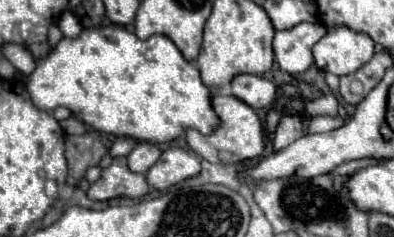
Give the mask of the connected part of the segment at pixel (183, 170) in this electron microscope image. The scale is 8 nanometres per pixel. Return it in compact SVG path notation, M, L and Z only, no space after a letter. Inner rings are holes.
M170 147L148 169L146 181L152 189L164 191L184 179L198 175L198 173L200 173L200 161L194 153L188 153L180 147Z

